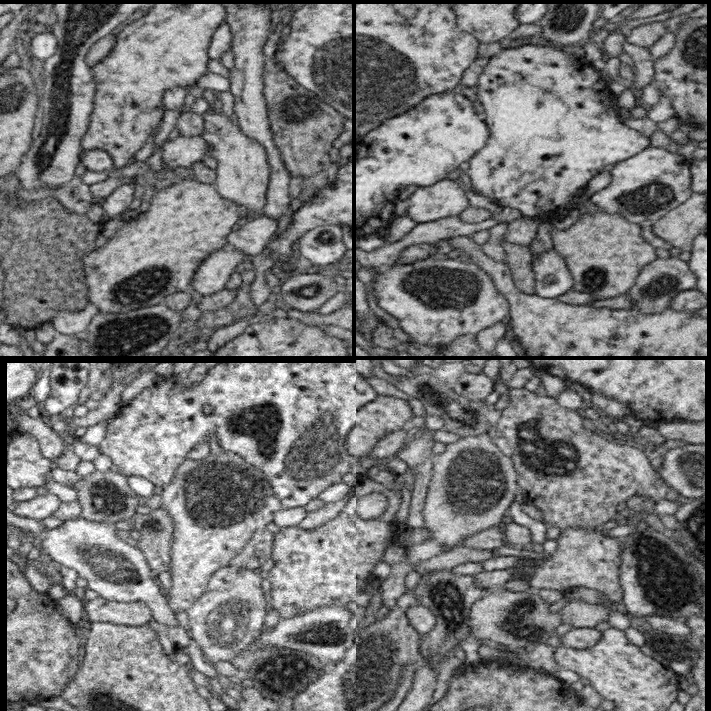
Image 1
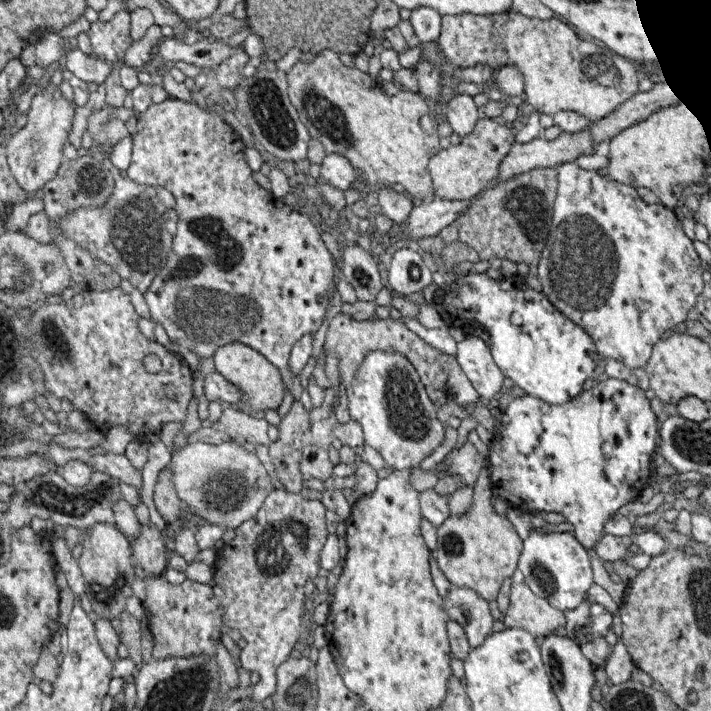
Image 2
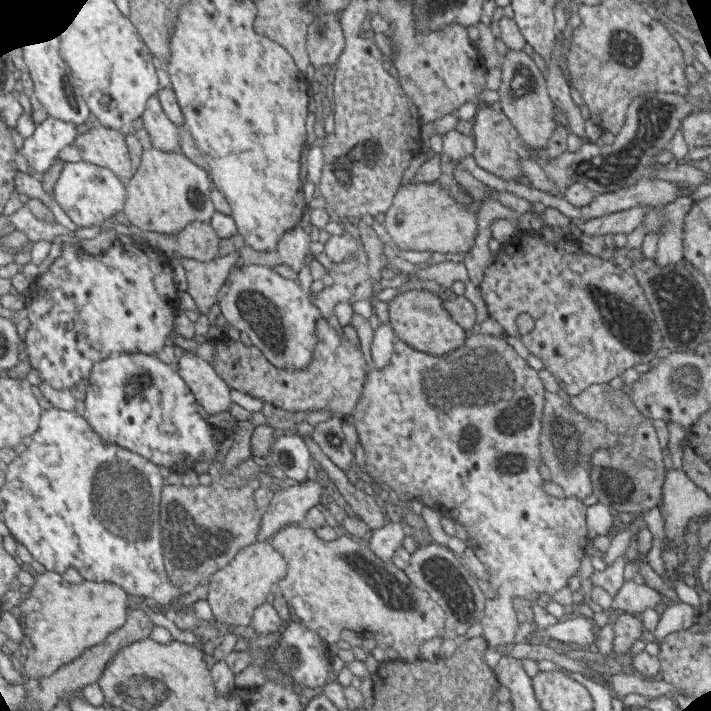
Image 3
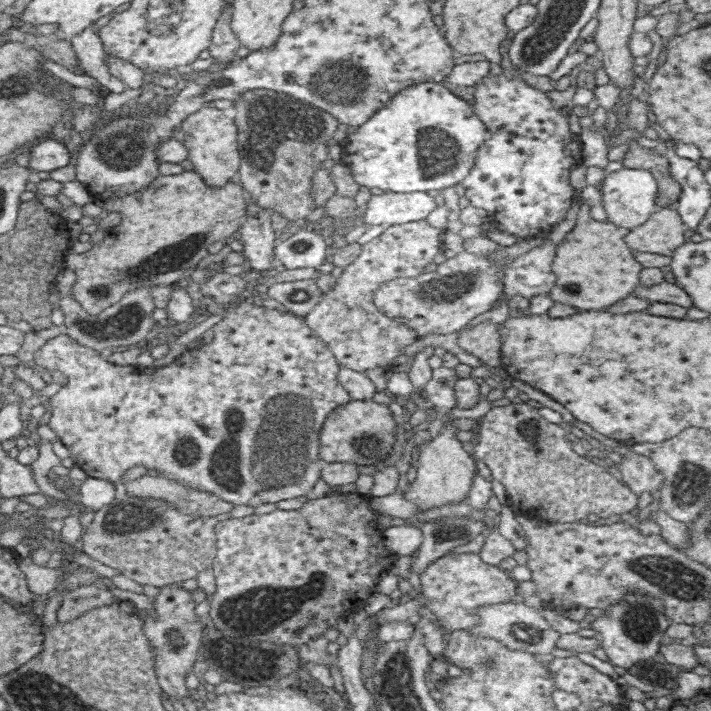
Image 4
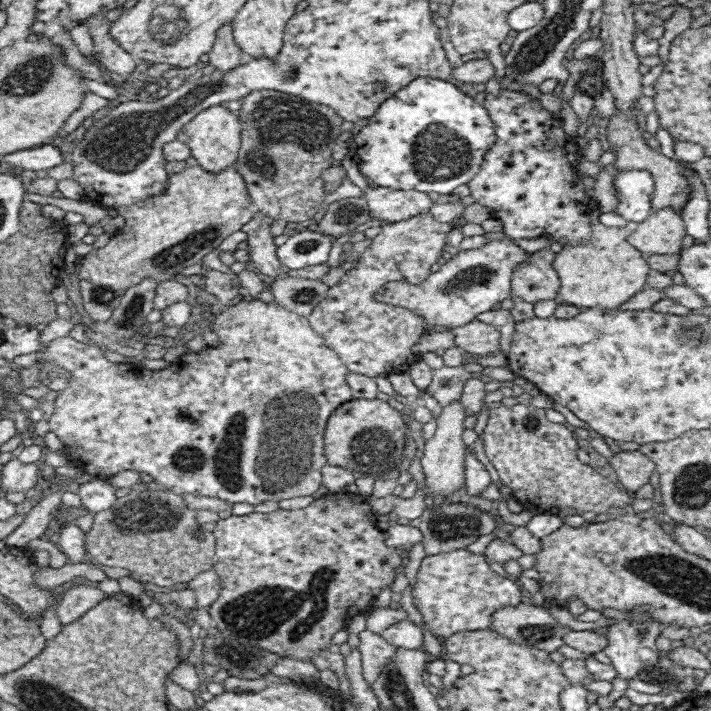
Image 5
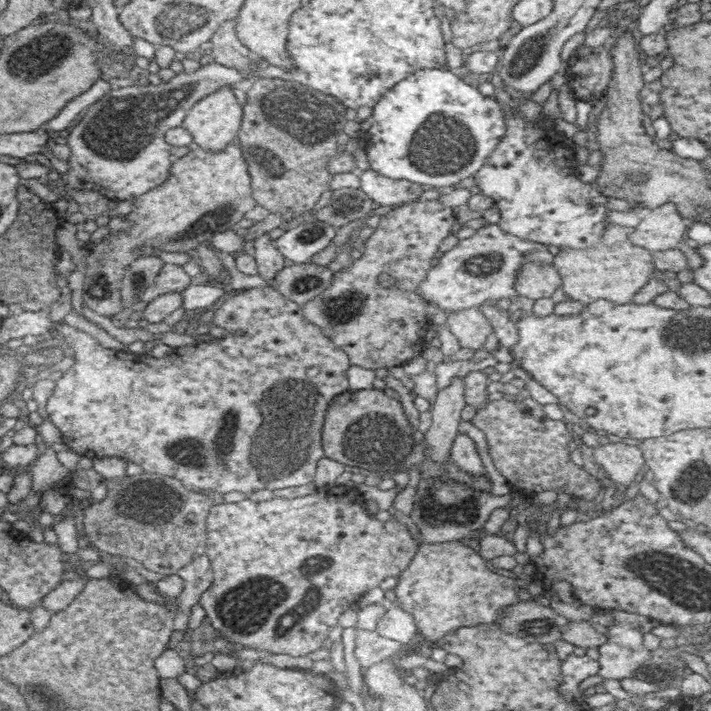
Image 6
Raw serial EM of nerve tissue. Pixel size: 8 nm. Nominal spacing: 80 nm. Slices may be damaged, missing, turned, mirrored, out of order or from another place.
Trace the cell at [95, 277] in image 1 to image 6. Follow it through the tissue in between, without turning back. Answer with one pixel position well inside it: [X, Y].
[205, 193]

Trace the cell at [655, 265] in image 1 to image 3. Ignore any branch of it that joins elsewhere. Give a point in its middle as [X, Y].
[165, 136]

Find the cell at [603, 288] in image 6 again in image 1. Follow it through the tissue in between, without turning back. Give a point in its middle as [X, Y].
[604, 253]

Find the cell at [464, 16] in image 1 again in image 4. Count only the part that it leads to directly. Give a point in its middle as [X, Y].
[474, 14]

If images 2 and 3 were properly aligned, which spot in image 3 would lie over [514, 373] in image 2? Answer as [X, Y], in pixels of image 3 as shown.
[169, 380]

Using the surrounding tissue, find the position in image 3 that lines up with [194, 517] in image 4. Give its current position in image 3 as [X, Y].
[575, 420]

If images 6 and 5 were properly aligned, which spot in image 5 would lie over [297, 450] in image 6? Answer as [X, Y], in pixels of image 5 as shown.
[304, 460]

